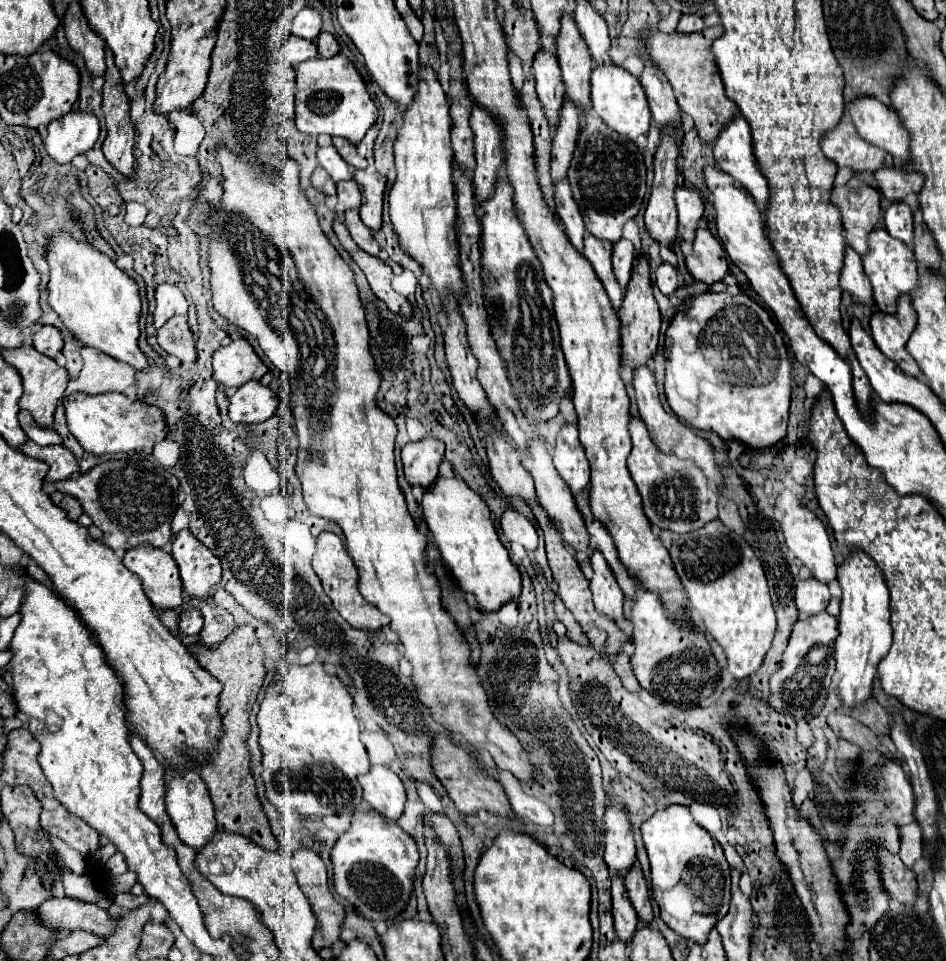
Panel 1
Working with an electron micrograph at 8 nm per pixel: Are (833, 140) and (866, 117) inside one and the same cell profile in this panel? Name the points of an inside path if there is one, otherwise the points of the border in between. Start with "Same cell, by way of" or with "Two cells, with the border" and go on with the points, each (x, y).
Two cells, with the border (846, 111), (848, 111), (848, 115), (851, 115), (856, 131), (859, 131), (859, 134), (868, 143), (884, 148), (889, 154), (892, 154), (895, 164)

